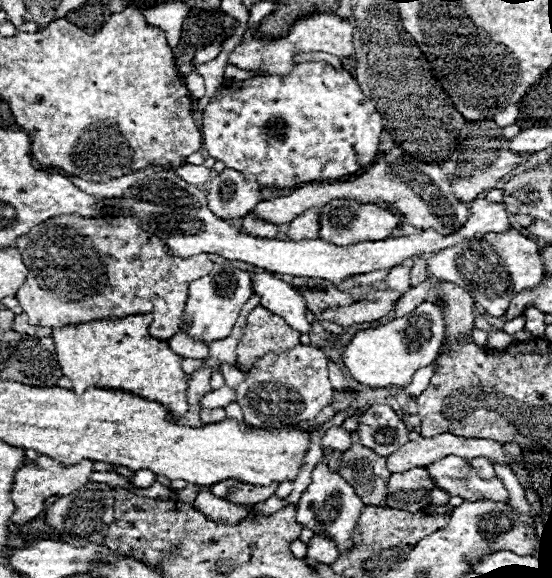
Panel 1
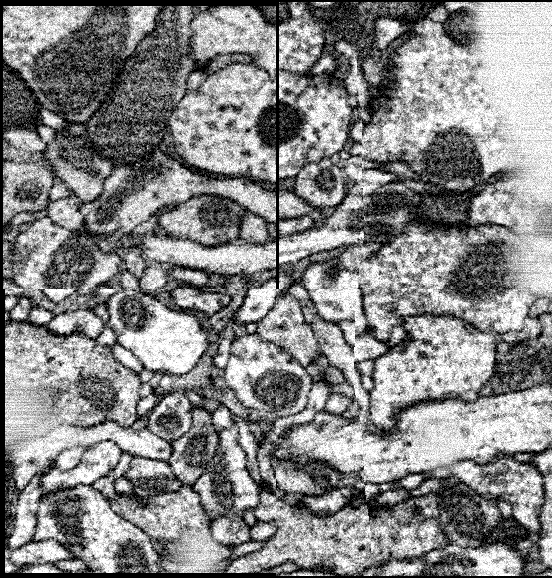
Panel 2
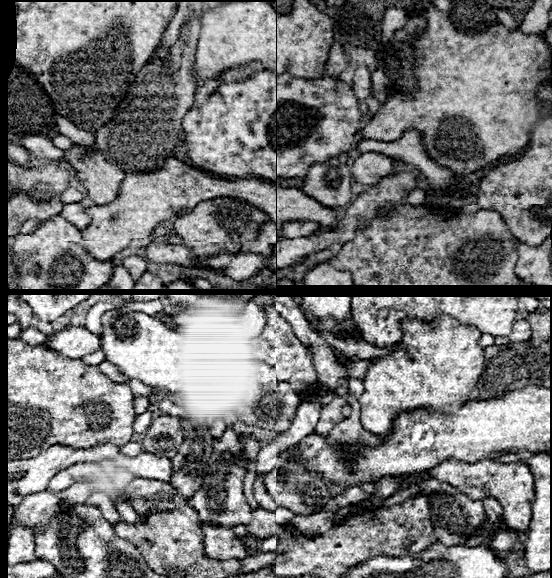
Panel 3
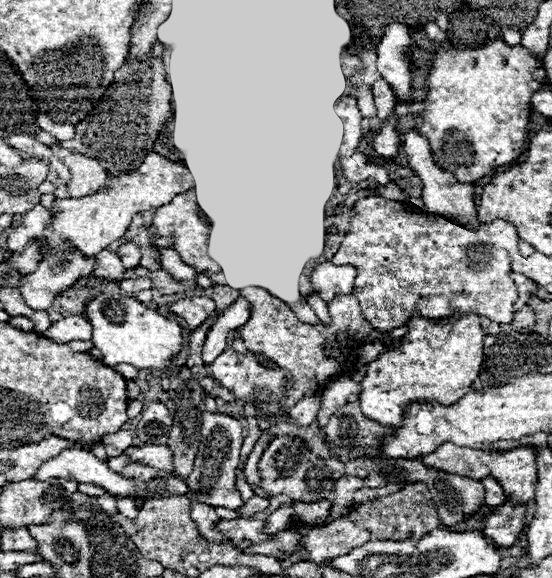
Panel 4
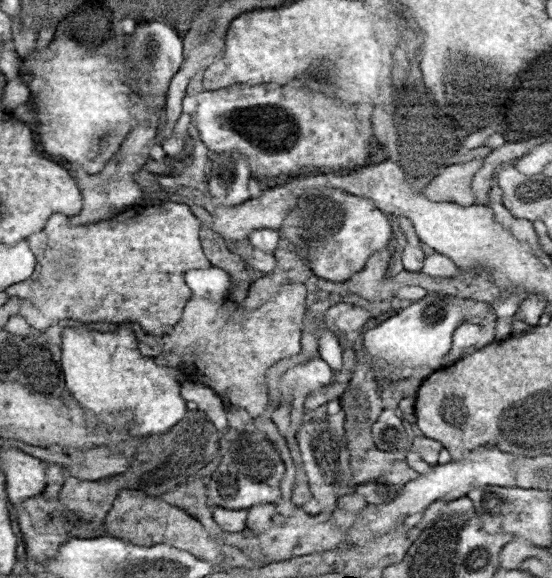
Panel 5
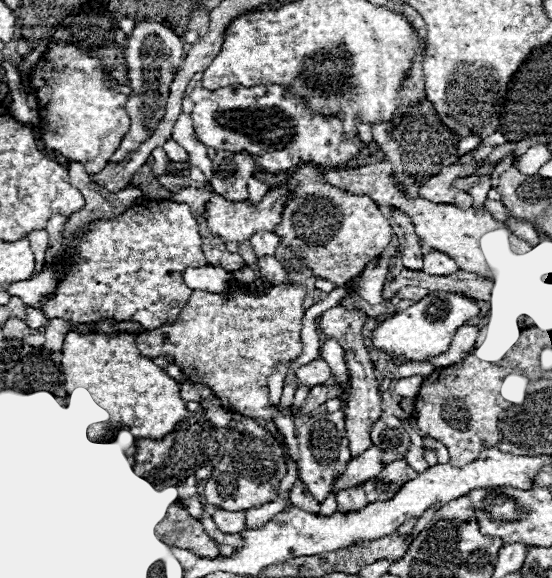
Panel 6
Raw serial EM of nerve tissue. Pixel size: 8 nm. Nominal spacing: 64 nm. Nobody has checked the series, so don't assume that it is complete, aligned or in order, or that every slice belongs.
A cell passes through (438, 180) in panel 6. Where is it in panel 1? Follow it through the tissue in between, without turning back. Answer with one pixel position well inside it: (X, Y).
(483, 158)

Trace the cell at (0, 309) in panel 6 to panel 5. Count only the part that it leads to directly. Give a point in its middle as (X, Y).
(22, 360)

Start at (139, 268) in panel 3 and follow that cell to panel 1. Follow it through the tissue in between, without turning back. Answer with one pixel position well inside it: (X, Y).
(419, 271)

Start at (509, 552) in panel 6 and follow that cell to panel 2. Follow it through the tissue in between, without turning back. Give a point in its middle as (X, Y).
(24, 520)

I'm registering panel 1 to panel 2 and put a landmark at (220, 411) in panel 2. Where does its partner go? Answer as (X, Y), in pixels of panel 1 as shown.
(335, 424)

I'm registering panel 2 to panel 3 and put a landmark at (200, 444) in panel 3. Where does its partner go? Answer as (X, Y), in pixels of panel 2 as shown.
(204, 425)

